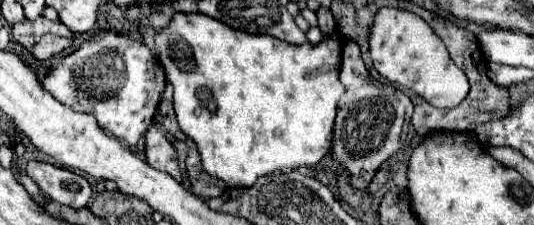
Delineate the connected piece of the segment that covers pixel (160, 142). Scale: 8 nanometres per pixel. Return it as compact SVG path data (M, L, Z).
M150 123L146 131L146 161L148 165L156 167L158 171L170 173L178 183L182 183L182 171L176 157L176 149L156 123Z

